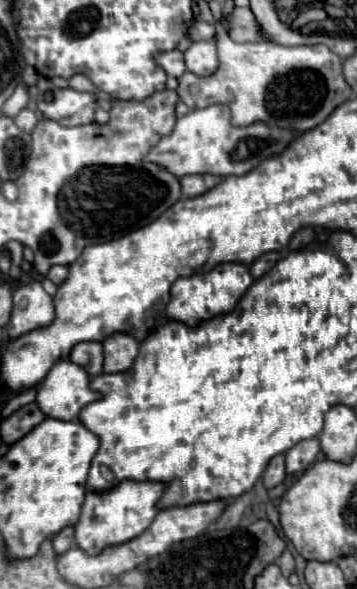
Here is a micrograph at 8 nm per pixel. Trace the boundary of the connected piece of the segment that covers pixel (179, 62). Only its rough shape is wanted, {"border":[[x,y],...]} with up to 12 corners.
{"border":[[170,50],[156,56],[168,76],[182,76],[184,54]]}

